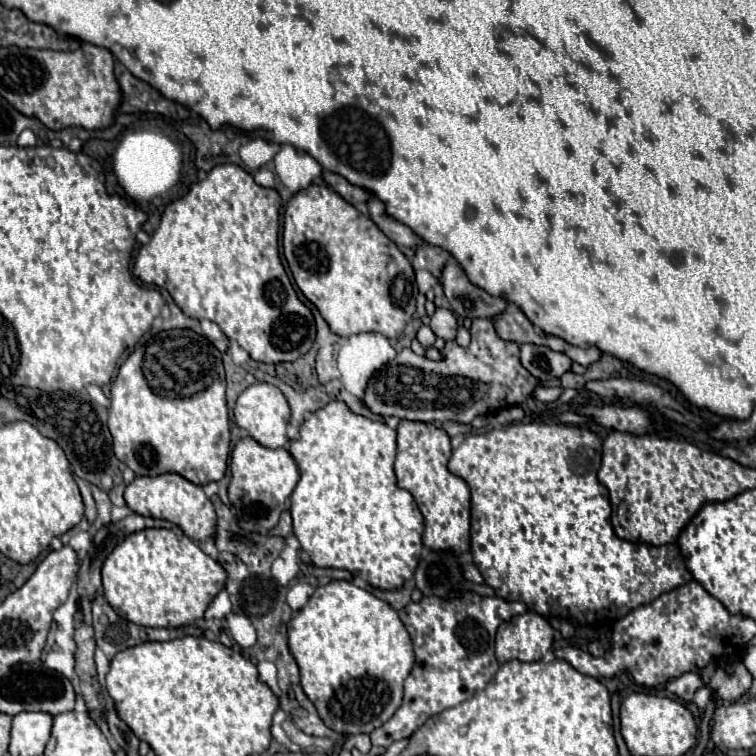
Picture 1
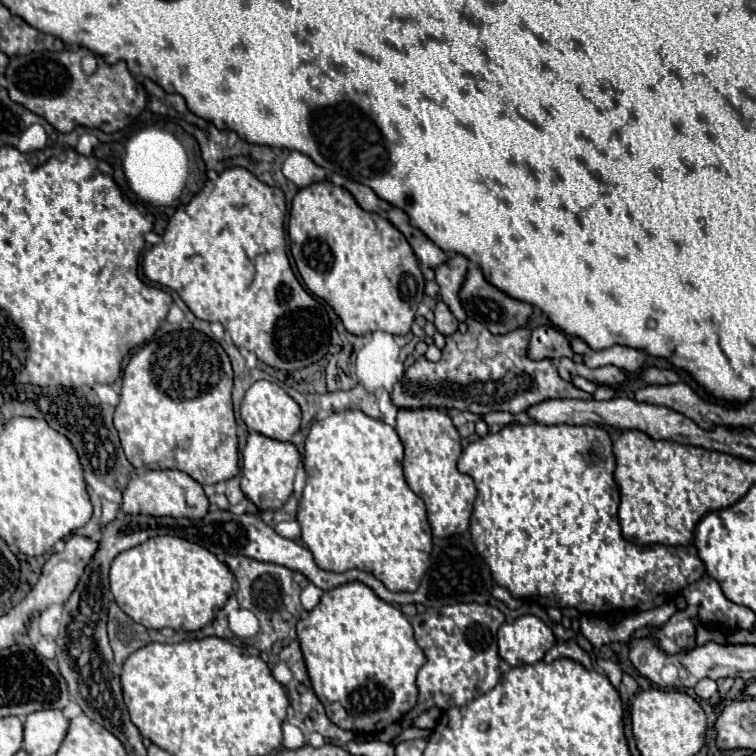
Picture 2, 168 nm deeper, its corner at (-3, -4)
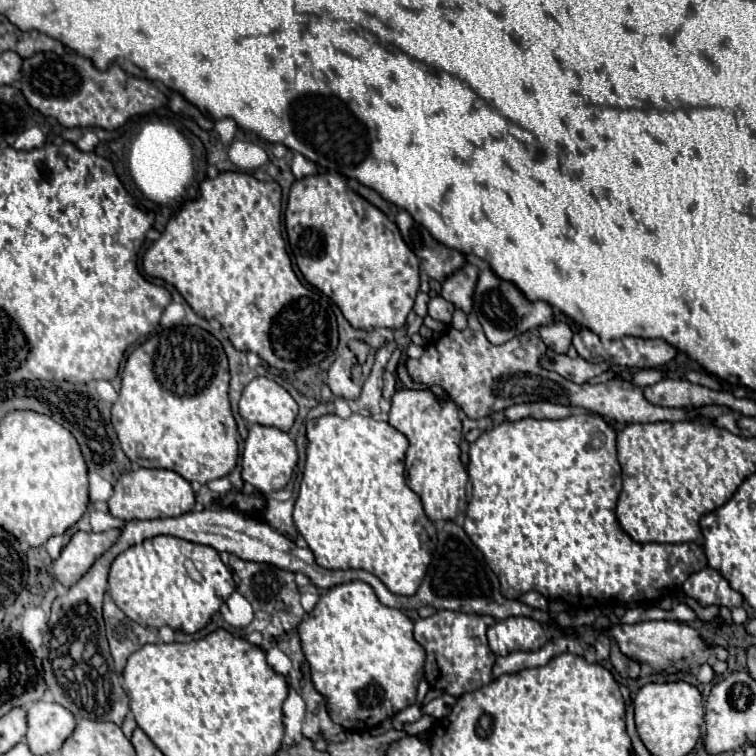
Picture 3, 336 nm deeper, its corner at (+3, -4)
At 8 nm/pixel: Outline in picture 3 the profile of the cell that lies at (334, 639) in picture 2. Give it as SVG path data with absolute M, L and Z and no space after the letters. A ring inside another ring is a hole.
M350 581L324 591L316 607L306 613L298 625L298 635L304 657L310 665L312 683L316 691L326 697L330 719L346 731L370 731L416 701L418 679L422 679L424 649L412 637L412 621L400 609L382 605L368 583Z

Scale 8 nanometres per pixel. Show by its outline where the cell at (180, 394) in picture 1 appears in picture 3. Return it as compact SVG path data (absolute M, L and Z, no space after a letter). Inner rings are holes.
M178 325L178 327L172 327L172 329L162 329L158 331L158 337L150 337L146 343L142 343L140 347L136 347L128 359L126 359L126 365L124 365L124 371L122 371L122 389L120 389L120 397L118 401L112 405L112 425L116 429L116 435L120 439L120 445L122 445L122 451L126 453L126 457L132 461L132 463L138 463L140 467L148 467L148 469L154 469L154 467L160 467L160 469L172 469L176 473L180 473L186 481L196 481L200 485L206 485L208 481L212 479L218 479L218 477L226 477L234 467L236 467L236 461L238 461L238 429L236 429L236 421L232 417L232 411L230 411L230 401L228 401L228 383L230 383L230 373L228 373L228 361L226 361L226 353L220 345L220 341L210 335L208 331L200 329L200 327L184 327L184 325Z

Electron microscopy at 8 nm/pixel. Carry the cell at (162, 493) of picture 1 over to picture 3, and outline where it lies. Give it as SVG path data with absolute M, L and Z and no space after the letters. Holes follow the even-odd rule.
M138 469L120 475L114 485L114 495L108 501L110 513L122 521L126 519L156 519L156 517L178 517L194 509L192 485L168 469Z

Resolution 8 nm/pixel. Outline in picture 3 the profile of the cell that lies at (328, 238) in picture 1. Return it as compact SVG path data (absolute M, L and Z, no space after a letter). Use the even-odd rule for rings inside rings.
M342 175L298 179L288 197L286 235L304 279L328 295L354 329L400 329L420 287L418 257L406 247L394 221L348 189Z

